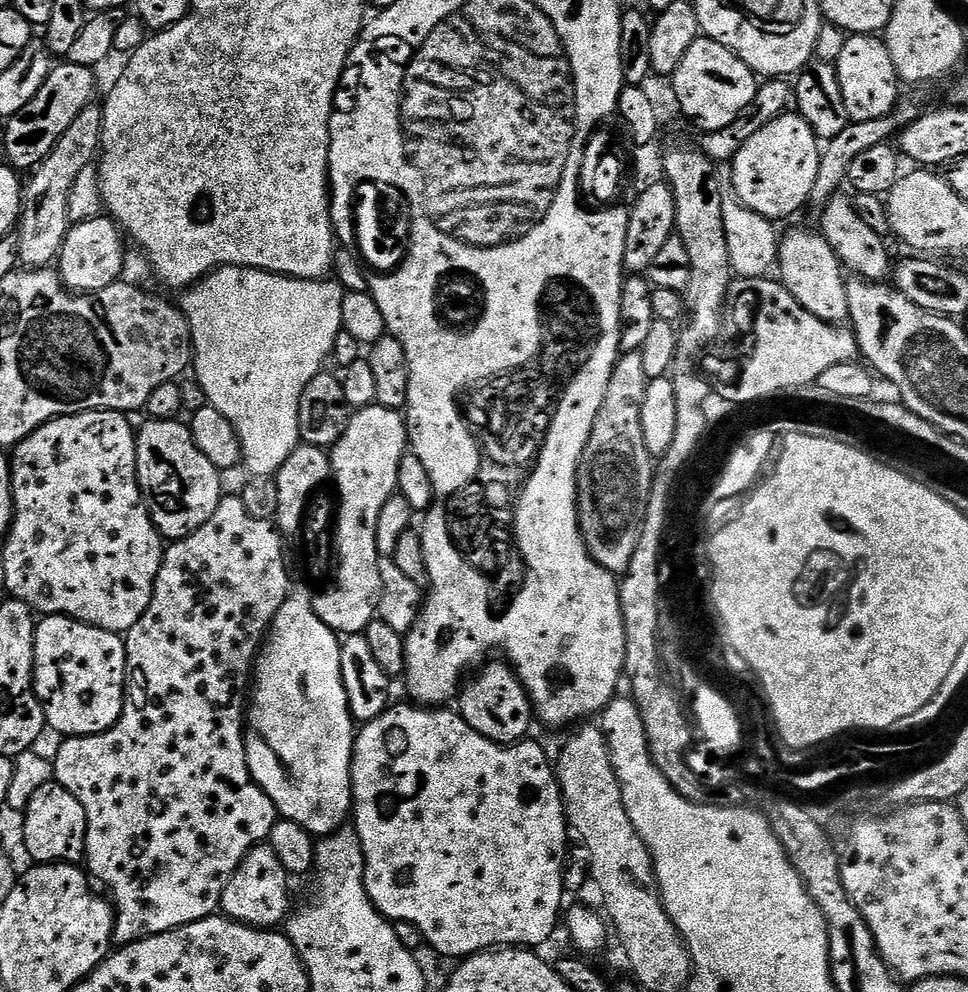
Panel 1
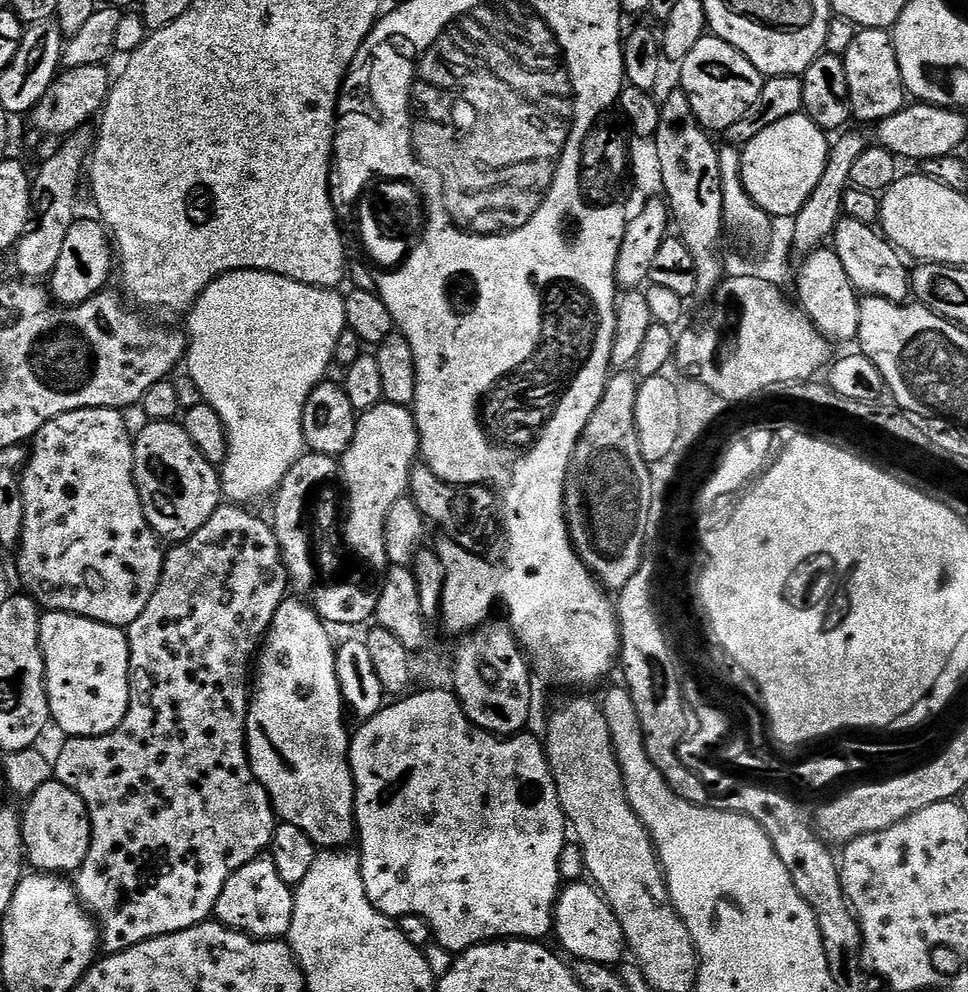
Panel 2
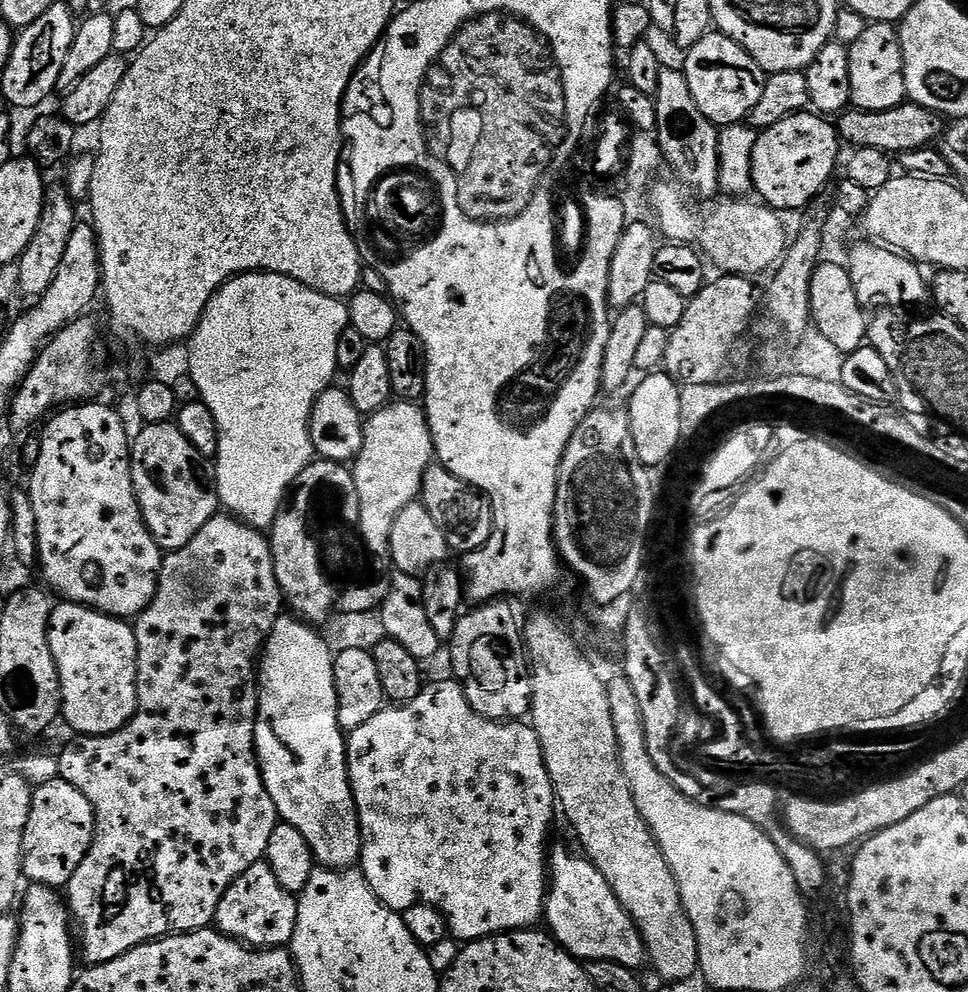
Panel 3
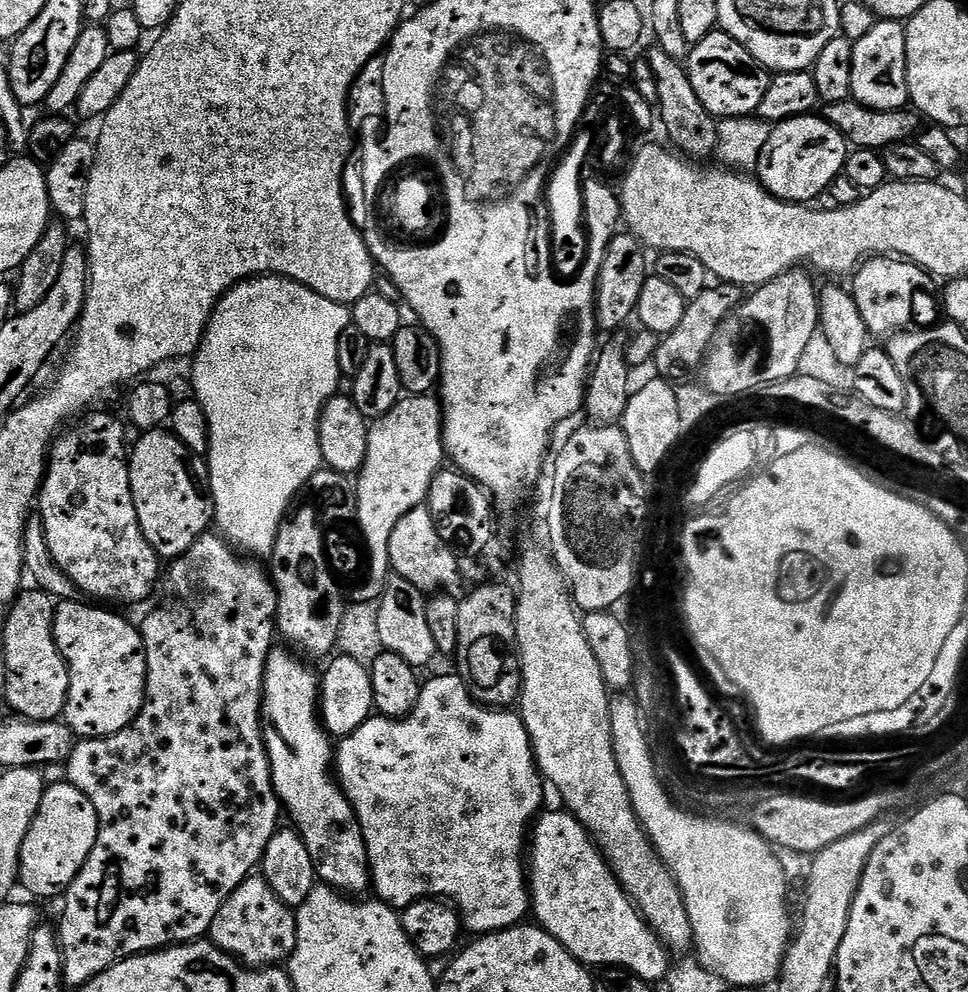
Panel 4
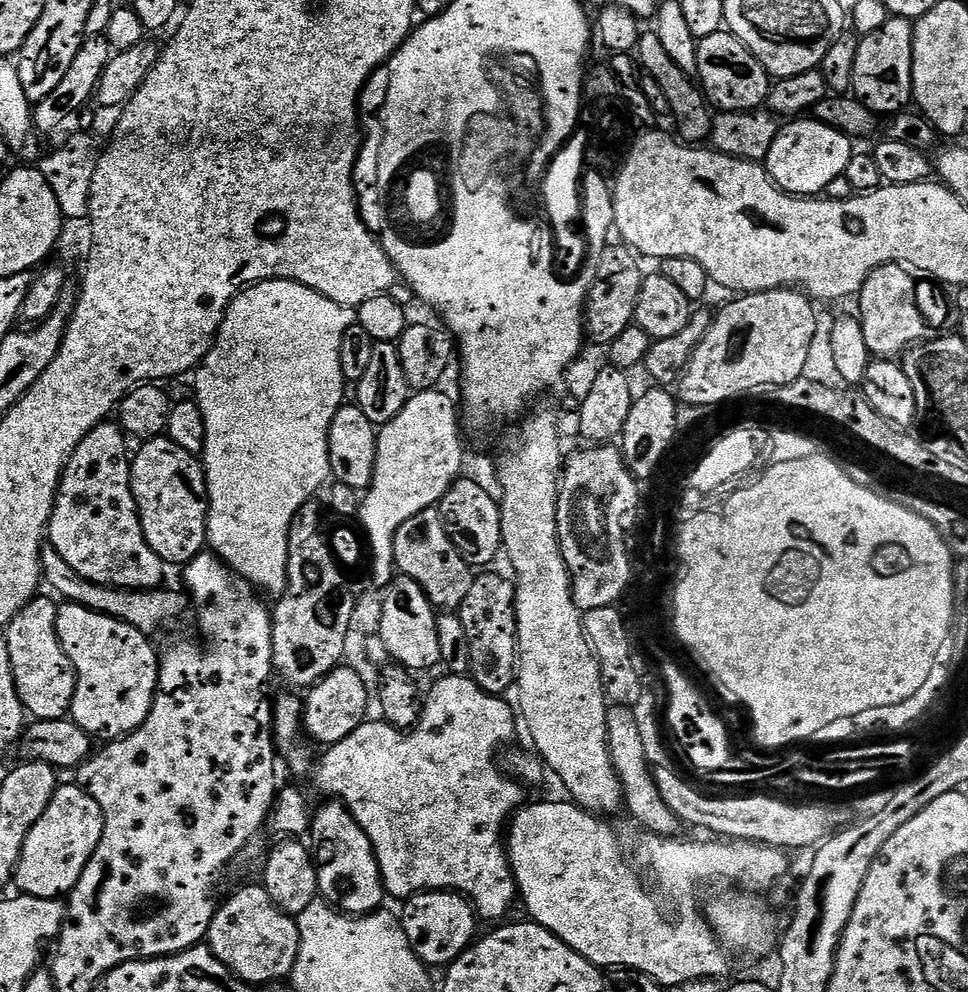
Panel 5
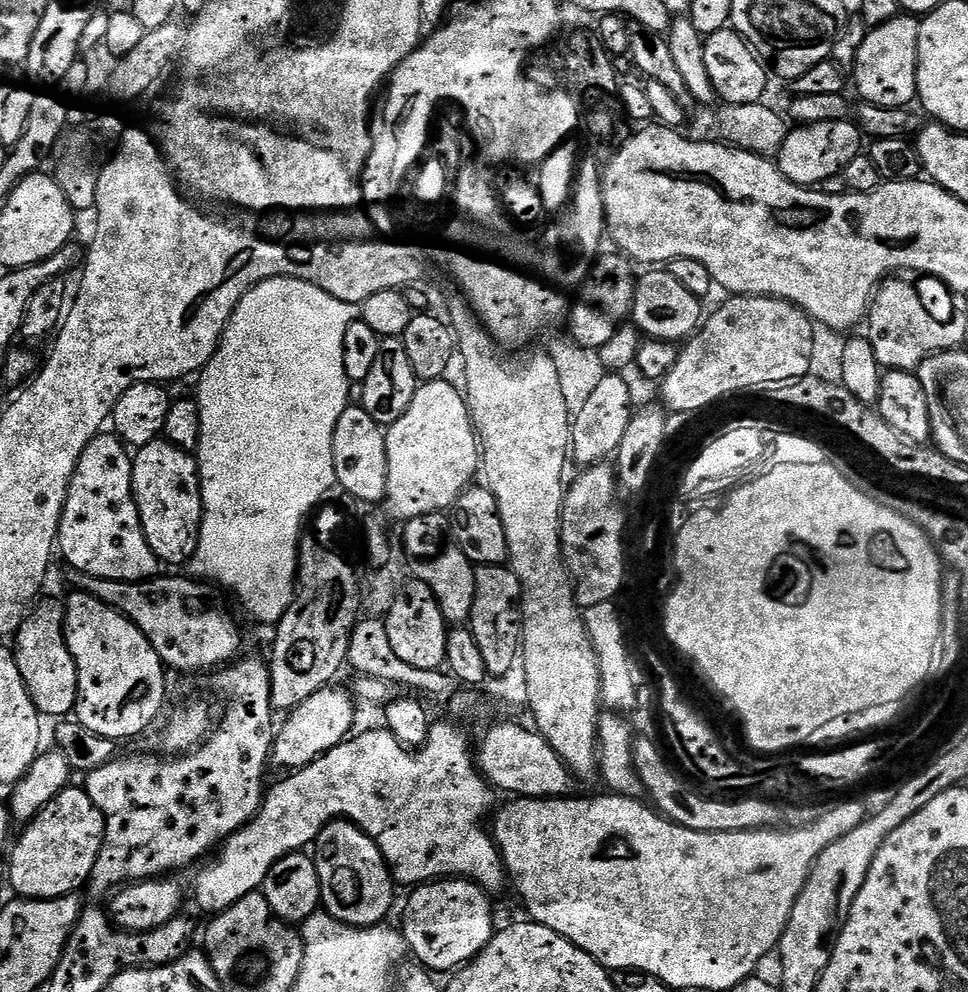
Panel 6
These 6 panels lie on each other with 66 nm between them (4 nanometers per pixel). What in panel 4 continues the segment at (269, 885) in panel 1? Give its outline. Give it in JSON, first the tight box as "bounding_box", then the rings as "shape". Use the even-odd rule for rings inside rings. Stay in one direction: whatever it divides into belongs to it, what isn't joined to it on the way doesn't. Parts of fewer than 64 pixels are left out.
{"bounding_box":[210,874,296,968],"shape":[[[253,874],[241,882],[238,890],[234,890],[218,910],[210,929],[210,939],[223,952],[235,956],[241,965],[254,968],[280,966],[296,949],[296,913],[280,901],[263,875]]]}

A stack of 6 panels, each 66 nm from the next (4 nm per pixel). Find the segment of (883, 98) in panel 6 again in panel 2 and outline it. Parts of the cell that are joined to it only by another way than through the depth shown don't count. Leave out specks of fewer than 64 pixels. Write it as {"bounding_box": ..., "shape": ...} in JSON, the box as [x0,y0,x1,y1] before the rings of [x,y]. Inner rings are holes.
{"bounding_box":[843,28,906,126],"shape":[[[882,28],[859,29],[843,58],[853,121],[865,120],[872,126],[898,114],[906,106],[902,70],[898,70],[898,54],[894,50],[891,31]]]}

